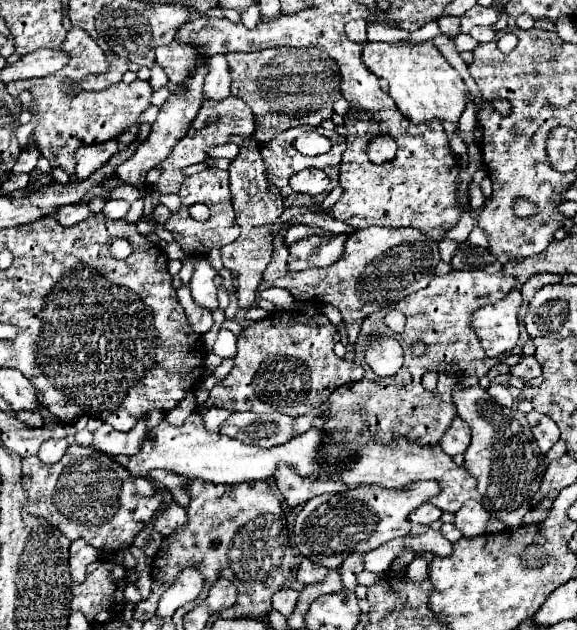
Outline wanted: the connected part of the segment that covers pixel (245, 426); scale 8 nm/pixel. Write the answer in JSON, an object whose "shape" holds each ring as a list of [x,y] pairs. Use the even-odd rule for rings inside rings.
{"shape":[[[234,412],[220,426],[220,434],[236,438],[244,444],[272,448],[284,444],[290,438],[292,430],[290,416],[284,414],[254,414],[254,412]]]}

